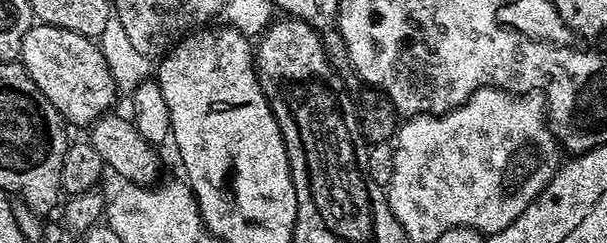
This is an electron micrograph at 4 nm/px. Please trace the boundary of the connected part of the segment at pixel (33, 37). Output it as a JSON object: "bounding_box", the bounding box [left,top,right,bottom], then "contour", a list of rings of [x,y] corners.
{"bounding_box":[21,23,117,125],"contour":[[[48,23],[32,25],[23,38],[21,62],[37,89],[41,89],[43,96],[59,110],[68,124],[90,125],[112,110],[111,102],[114,101],[115,95],[117,96],[117,88],[113,81],[113,73],[109,73],[109,65],[105,65],[105,57],[96,40],[86,39],[81,33],[73,33],[69,29],[51,27]]]}

